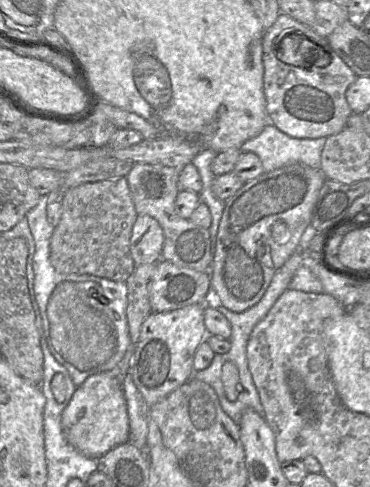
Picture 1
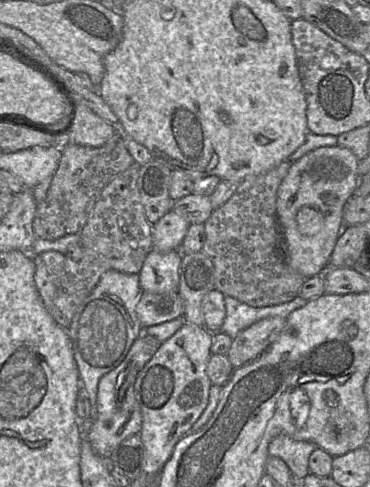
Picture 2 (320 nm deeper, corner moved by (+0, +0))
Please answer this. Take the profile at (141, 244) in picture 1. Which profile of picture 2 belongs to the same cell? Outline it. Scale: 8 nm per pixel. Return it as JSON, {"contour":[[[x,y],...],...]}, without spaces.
{"contour":[[[152,249],[139,272],[142,291],[155,294],[178,291],[181,257],[179,250],[162,253]]]}

